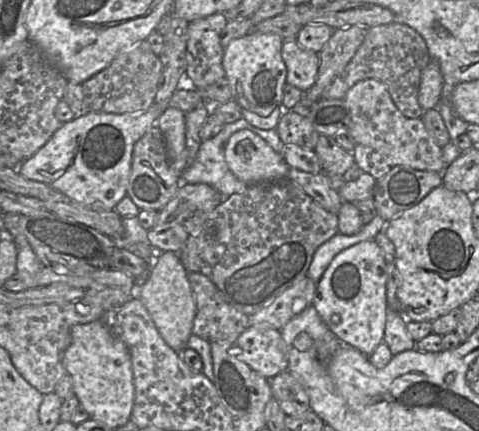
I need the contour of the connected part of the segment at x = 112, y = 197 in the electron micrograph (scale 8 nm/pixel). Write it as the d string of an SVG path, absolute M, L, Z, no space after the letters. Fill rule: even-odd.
M185 84L173 93L168 102L154 102L147 110L138 114L90 112L85 115L76 115L71 121L62 123L33 156L24 160L17 167L17 171L23 177L45 183L82 205L95 210L114 210L117 203L127 195L135 143L153 125L156 125L158 118L168 107L177 108L188 113L203 103L205 101L199 91Z

